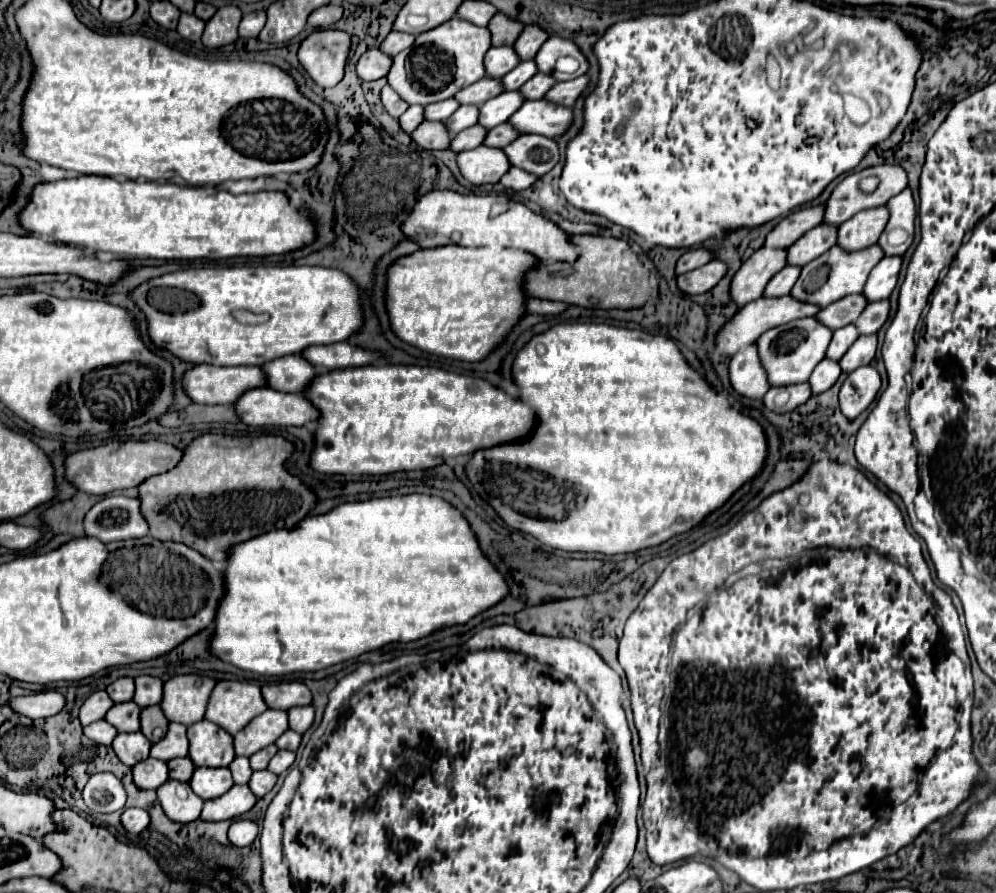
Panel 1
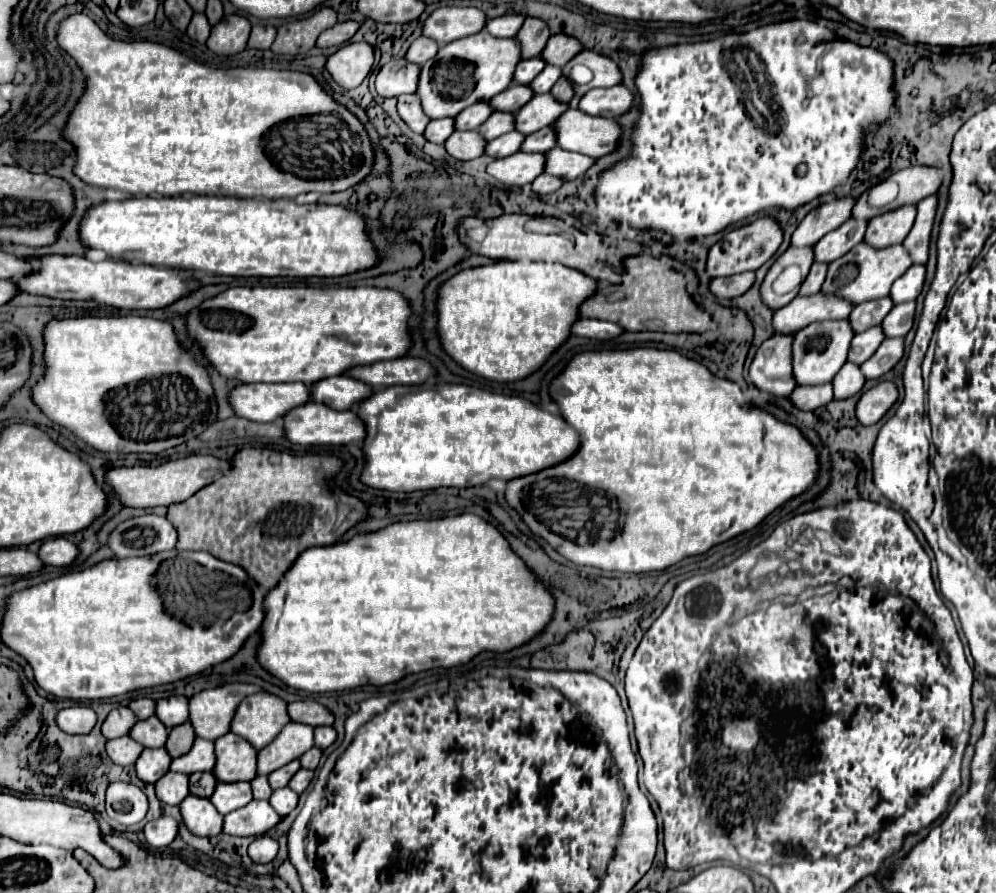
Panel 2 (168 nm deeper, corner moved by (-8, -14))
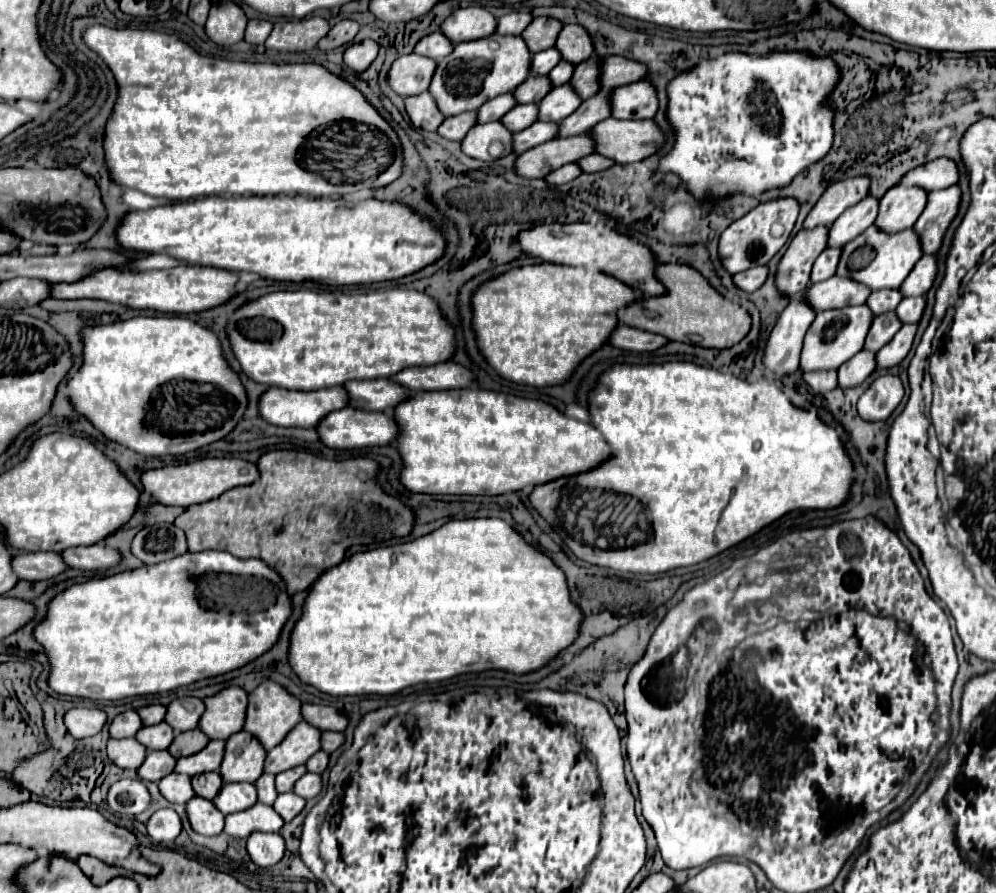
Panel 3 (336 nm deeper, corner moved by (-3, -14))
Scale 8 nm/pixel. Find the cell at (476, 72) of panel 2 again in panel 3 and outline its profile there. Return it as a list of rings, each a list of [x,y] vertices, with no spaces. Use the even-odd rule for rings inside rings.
[[[492,34],[488,38],[460,42],[454,52],[438,60],[438,70],[434,72],[430,92],[446,116],[458,116],[462,112],[478,110],[490,98],[516,90],[530,74],[532,52],[528,50],[522,36],[502,36]]]

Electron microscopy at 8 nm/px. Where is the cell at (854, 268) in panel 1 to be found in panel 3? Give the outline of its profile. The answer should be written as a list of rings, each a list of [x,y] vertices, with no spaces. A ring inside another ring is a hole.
[[[870,226],[864,234],[862,234],[864,242],[858,246],[854,246],[856,250],[864,248],[864,244],[868,244],[872,250],[874,250],[874,258],[864,266],[856,266],[856,258],[860,258],[860,252],[850,252],[850,242],[844,246],[844,252],[842,252],[842,260],[840,260],[840,268],[838,268],[838,274],[840,276],[850,276],[866,286],[870,286],[872,290],[878,290],[878,288],[900,288],[900,284],[906,280],[906,276],[910,274],[910,270],[914,268],[914,264],[922,258],[922,244],[920,244],[920,236],[916,234],[914,228],[906,228],[902,232],[896,232],[896,234],[884,234],[878,226]]]

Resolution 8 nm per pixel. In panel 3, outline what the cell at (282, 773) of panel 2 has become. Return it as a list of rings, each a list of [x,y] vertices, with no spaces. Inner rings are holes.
[[[296,766],[294,770],[286,770],[282,774],[276,776],[276,790],[282,794],[282,792],[292,792],[294,784],[306,774],[306,766]]]

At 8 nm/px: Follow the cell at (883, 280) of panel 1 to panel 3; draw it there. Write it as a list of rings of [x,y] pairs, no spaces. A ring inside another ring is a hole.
[[[926,254],[918,260],[918,266],[910,272],[910,278],[900,286],[904,296],[922,296],[926,294],[938,274],[938,256],[936,254]]]

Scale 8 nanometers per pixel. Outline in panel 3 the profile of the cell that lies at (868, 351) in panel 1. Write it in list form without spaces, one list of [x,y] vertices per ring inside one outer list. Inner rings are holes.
[[[904,324],[902,330],[898,330],[898,334],[878,352],[878,356],[876,356],[878,366],[890,368],[890,366],[896,366],[898,362],[902,362],[912,348],[916,330],[918,330],[918,324]]]

